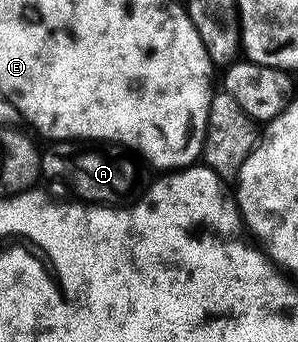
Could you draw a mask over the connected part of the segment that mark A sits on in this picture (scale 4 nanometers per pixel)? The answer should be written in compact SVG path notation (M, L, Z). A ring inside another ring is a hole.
M60 140L50 145L48 152L41 156L41 172L44 177L52 176L63 184L68 184L76 192L78 199L83 202L98 202L103 206L126 206L143 195L148 183L149 168L136 153L126 149L122 144L103 142L96 146L91 142L72 142Z

